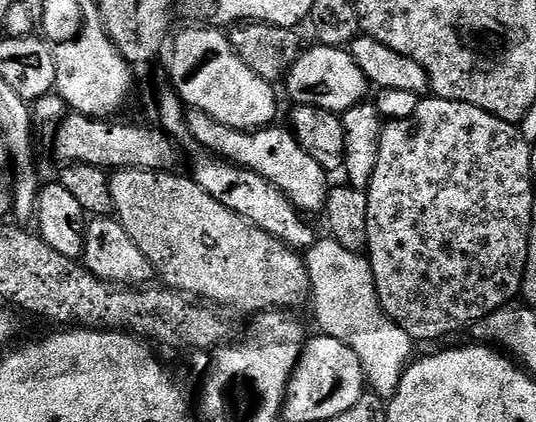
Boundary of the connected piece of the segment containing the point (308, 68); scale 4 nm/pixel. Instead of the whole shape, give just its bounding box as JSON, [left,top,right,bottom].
[284,44,367,115]

